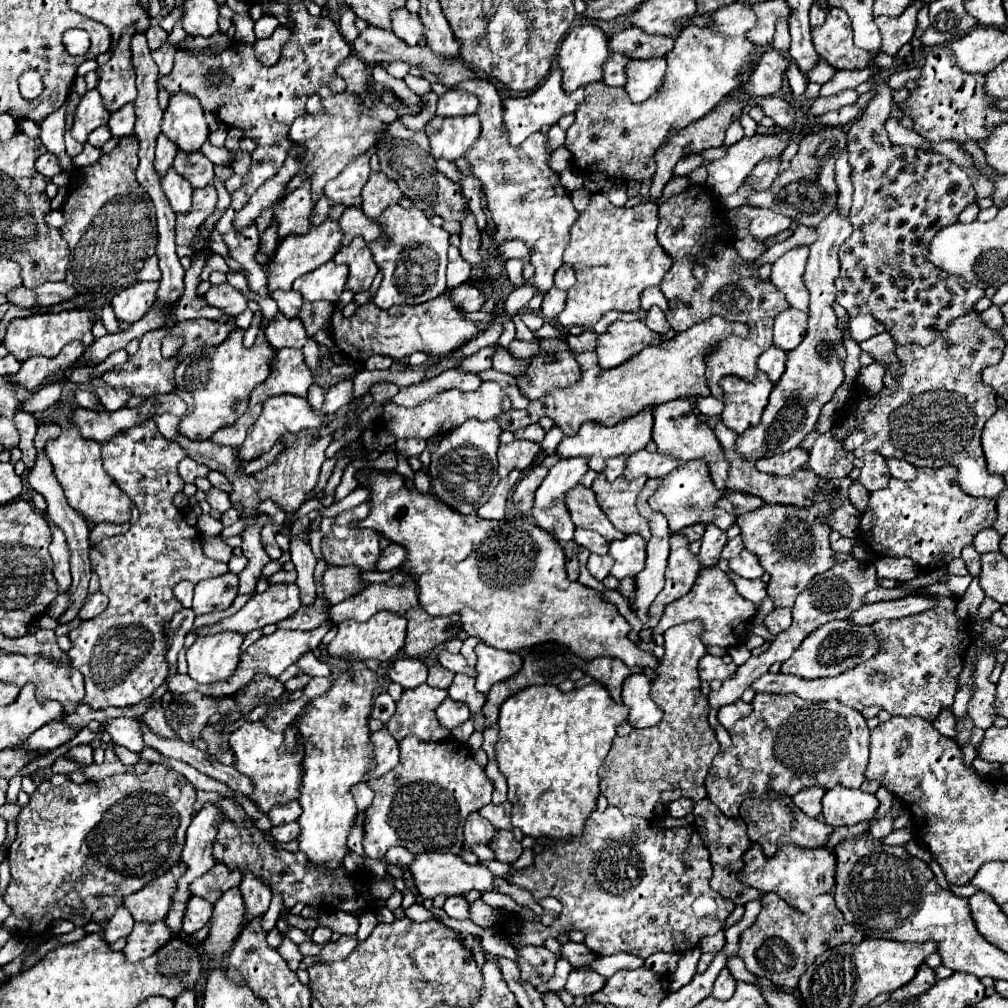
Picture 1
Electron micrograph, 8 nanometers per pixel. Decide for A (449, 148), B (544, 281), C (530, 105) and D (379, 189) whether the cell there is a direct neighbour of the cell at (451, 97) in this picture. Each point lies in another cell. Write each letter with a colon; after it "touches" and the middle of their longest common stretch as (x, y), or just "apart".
A: touches (454, 116)
B: touches (470, 93)
C: apart
D: apart

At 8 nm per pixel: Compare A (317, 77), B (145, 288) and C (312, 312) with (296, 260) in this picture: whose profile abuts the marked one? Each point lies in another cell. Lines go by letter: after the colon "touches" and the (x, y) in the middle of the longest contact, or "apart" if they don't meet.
A: touches (266, 283)
B: apart
C: apart

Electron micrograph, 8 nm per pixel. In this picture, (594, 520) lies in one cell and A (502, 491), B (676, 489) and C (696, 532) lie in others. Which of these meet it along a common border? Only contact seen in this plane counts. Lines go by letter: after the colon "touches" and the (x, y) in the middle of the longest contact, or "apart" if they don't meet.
A: apart
B: apart
C: apart

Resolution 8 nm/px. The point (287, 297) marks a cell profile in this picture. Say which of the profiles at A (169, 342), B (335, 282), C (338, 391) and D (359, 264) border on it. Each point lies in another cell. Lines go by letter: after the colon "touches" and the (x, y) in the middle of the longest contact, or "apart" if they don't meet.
A: apart
B: touches (299, 292)
C: apart
D: apart

